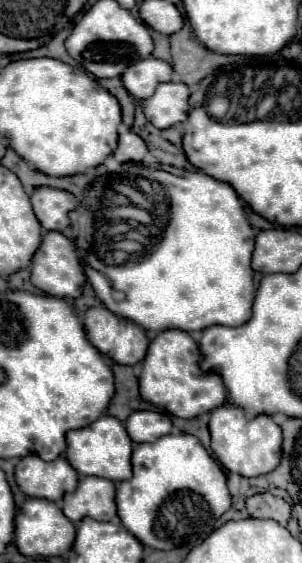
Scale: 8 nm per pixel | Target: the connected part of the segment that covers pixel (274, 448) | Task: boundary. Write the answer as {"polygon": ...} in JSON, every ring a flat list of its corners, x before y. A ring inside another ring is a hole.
{"polygon":[[232,403,220,405,214,411,210,411,210,435,214,455,232,473,244,477,260,477,274,471,280,463,282,429,268,415,248,419,240,407]]}

